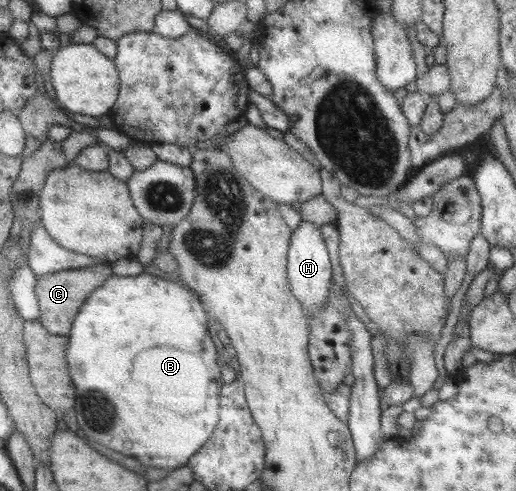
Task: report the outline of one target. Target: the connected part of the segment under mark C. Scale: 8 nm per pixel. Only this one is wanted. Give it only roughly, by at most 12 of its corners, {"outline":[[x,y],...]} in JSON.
{"outline":[[100,263],[36,276],[37,321],[68,335],[112,274]]}

